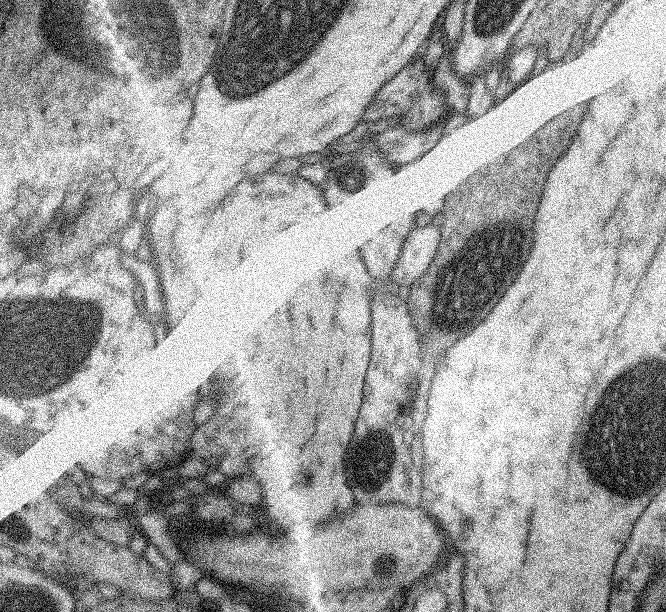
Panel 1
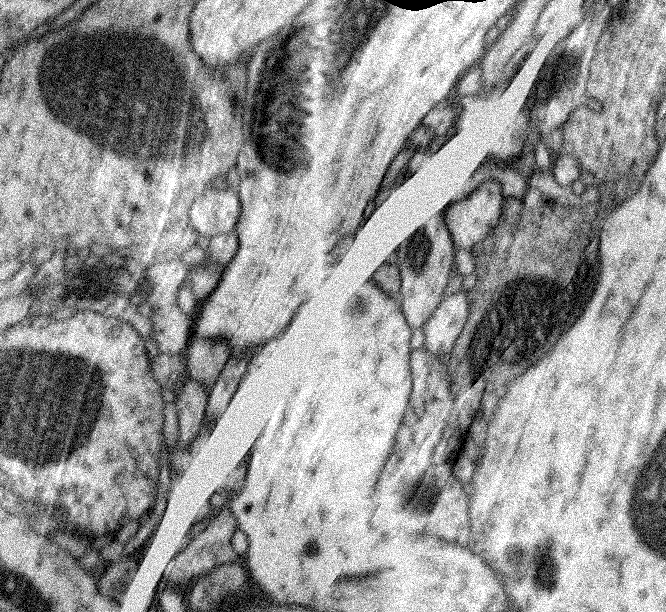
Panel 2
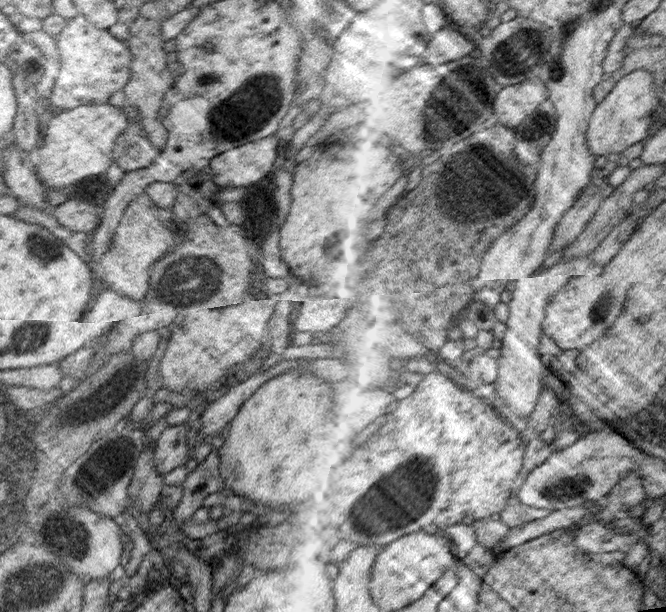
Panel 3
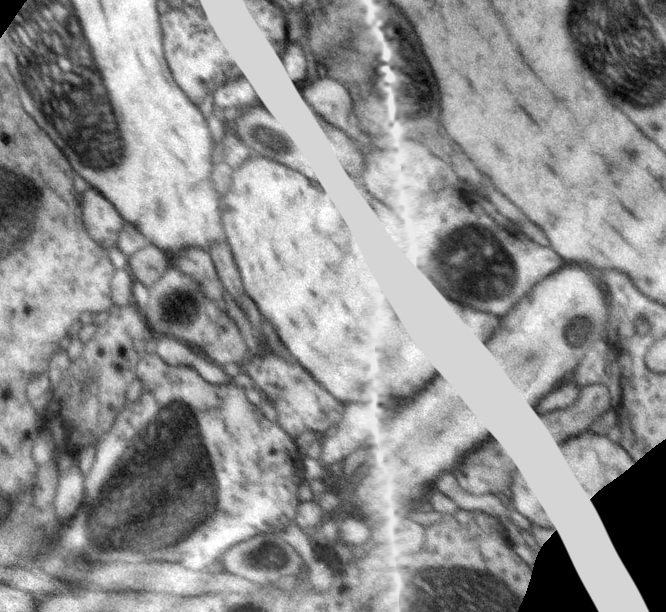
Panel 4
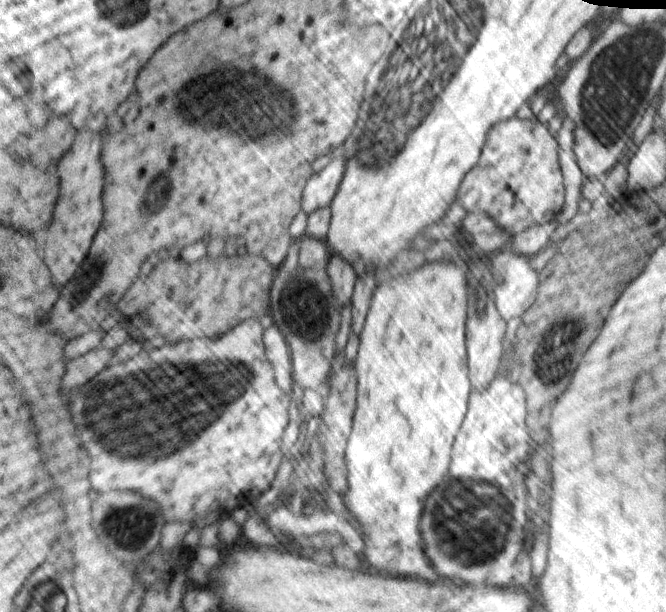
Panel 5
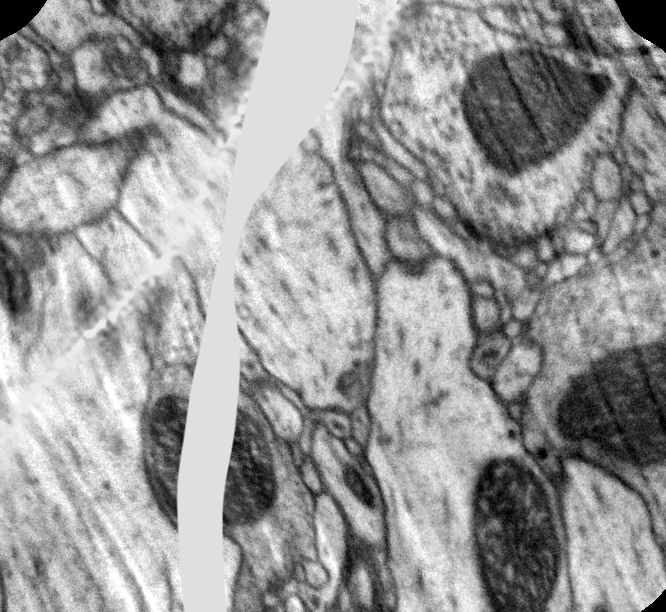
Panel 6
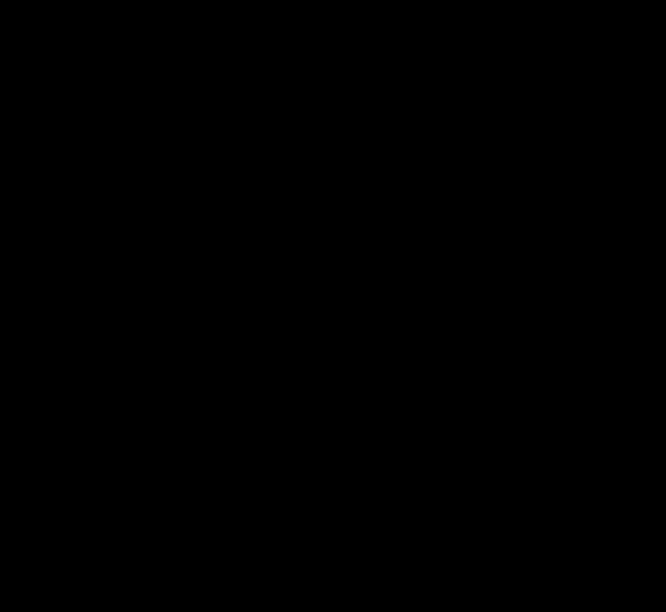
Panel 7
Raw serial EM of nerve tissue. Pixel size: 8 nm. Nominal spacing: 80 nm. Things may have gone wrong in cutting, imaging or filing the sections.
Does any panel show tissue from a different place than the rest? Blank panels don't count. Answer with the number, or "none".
3

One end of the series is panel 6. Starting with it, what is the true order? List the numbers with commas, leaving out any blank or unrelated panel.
6, 2, 1, 4, 5

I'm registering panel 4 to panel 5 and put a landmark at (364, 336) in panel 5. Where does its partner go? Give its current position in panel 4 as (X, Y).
(238, 269)

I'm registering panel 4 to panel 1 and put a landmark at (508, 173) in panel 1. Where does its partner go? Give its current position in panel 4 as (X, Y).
(332, 1)

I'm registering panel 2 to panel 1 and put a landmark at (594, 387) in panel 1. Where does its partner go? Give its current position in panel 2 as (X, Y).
(651, 435)

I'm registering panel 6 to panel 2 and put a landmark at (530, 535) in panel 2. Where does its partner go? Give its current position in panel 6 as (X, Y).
(33, 280)

